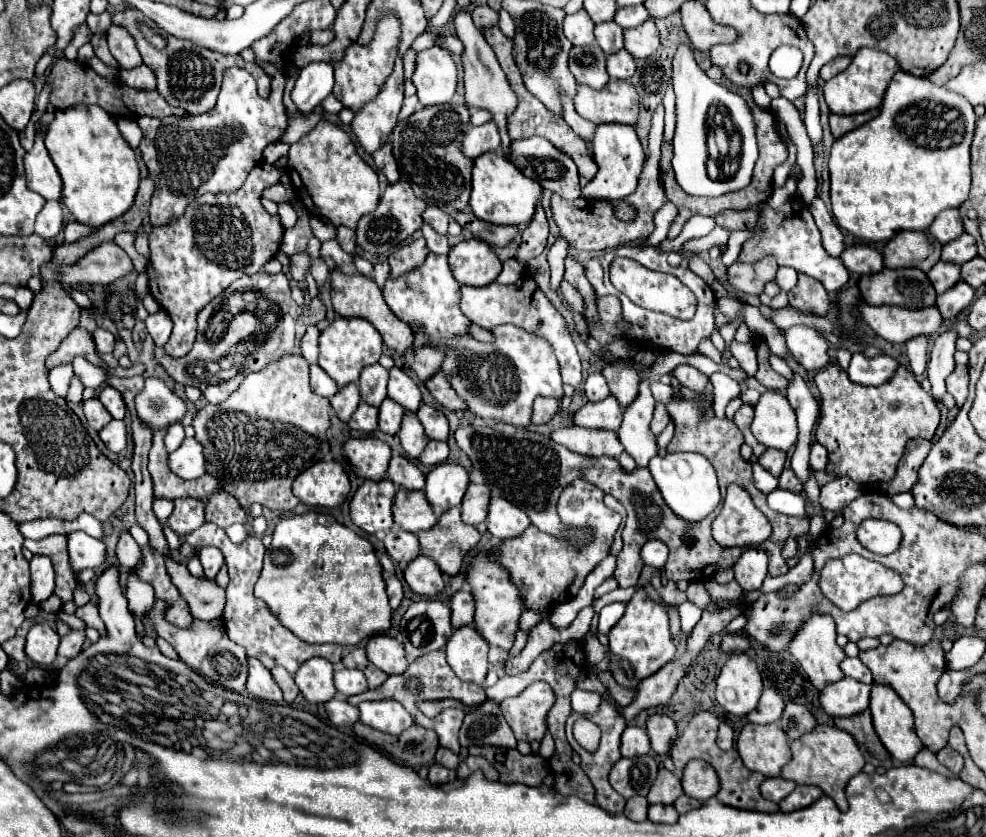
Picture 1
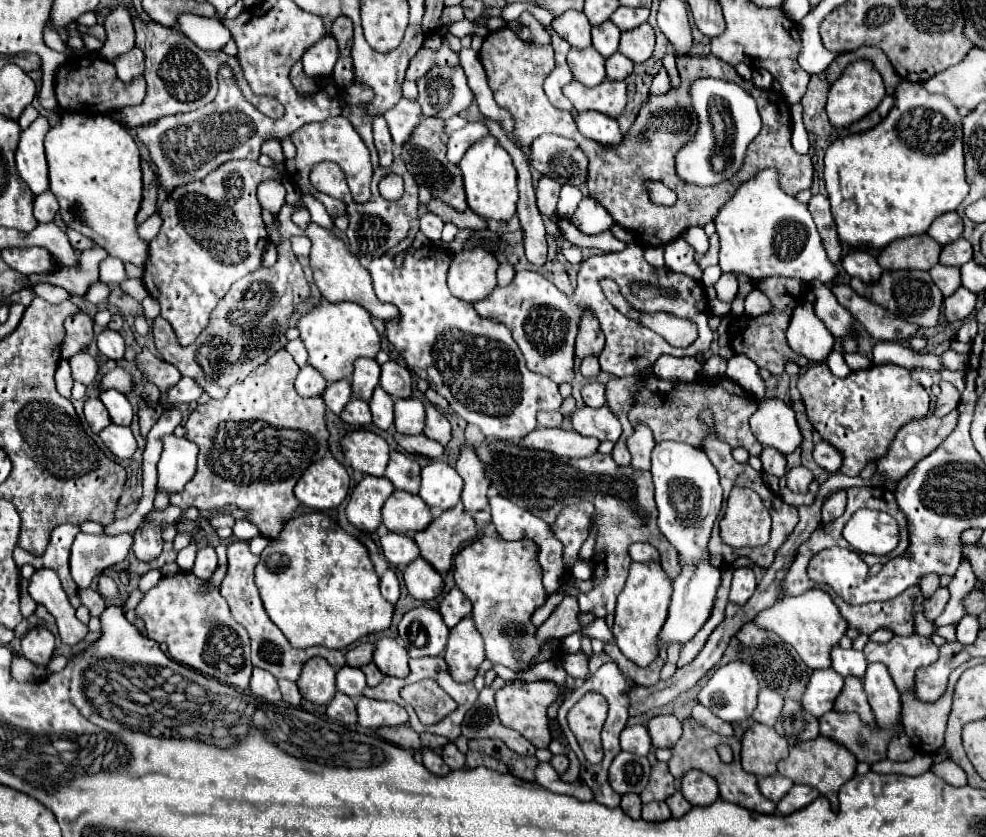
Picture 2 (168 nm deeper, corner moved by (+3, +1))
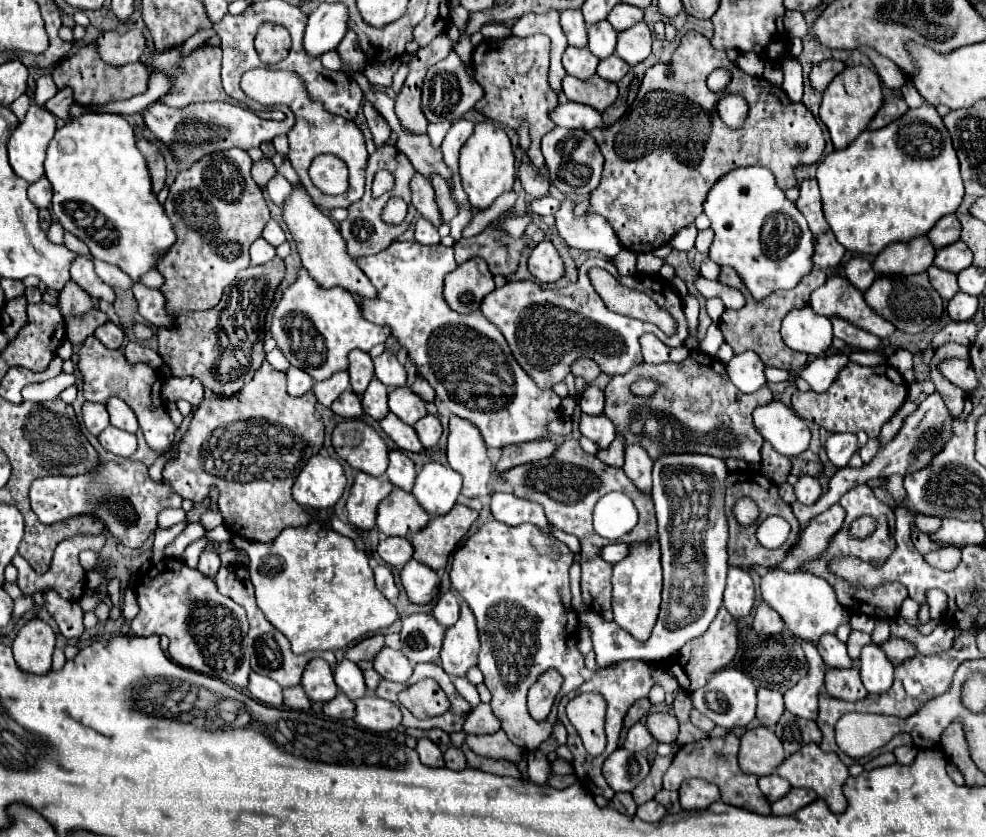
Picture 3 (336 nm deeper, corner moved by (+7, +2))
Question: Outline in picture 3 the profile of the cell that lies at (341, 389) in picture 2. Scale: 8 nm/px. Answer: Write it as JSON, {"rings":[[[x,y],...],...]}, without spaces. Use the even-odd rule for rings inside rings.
{"rings":[[[337,372],[331,378],[327,378],[323,382],[317,382],[313,392],[323,406],[331,406],[333,400],[337,400],[337,396],[341,392],[345,392],[345,388],[349,388],[349,374],[347,372]]]}

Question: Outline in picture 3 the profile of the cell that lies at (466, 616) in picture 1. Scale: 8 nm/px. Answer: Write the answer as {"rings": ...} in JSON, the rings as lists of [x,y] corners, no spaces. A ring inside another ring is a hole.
{"rings":[[[453,592],[443,594],[433,608],[433,616],[441,626],[445,626],[445,628],[453,626],[459,620],[459,600],[457,600],[457,596]]]}

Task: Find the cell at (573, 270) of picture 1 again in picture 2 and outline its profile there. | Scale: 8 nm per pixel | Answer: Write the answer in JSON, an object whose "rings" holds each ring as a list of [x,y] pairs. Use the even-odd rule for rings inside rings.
{"rings":[[[585,311],[579,321],[579,335],[575,341],[575,355],[587,357],[587,355],[599,355],[605,345],[605,335],[599,327],[599,321],[593,313]]]}

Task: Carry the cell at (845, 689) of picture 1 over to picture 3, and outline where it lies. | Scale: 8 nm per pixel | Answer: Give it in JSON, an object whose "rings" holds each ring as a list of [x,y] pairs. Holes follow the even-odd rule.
{"rings":[[[801,640],[801,646],[803,646],[807,662],[809,662],[809,672],[807,672],[807,676],[803,676],[799,680],[799,684],[795,684],[793,688],[789,688],[785,692],[785,708],[799,718],[817,720],[819,690],[823,688],[823,674],[825,674],[827,666],[821,660],[813,642]]]}

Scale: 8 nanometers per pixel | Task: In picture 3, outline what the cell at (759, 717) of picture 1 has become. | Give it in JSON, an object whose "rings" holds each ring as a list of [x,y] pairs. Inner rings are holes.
{"rings":[[[759,688],[757,690],[757,720],[767,726],[773,728],[777,724],[777,720],[781,718],[781,714],[785,712],[783,706],[783,694],[769,690],[769,688]]]}

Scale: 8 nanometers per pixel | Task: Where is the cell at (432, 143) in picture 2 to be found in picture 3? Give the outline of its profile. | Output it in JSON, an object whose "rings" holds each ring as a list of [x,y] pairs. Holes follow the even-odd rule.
{"rings":[[[433,176],[431,182],[433,182],[433,188],[435,188],[435,202],[437,202],[439,214],[441,214],[443,222],[449,222],[457,214],[457,208],[453,204],[451,196],[449,196],[449,186],[441,176]]]}

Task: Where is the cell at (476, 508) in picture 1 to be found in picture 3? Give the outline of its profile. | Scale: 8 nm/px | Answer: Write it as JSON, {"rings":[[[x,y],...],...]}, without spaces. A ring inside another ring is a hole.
{"rings":[[[459,416],[449,418],[449,438],[447,438],[447,462],[463,476],[463,490],[467,498],[487,496],[489,478],[493,464],[487,456],[487,446],[479,428]]]}

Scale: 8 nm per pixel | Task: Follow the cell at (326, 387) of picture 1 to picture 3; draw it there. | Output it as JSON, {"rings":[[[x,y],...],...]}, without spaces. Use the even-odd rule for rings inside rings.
{"rings":[[[289,368],[285,374],[287,374],[287,392],[291,396],[301,396],[313,388],[313,380],[307,372],[299,368]]]}

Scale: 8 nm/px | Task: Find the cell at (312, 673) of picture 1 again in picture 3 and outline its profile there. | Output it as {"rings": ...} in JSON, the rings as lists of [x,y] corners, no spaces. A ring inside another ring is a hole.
{"rings":[[[313,658],[307,664],[301,686],[305,688],[305,694],[315,702],[329,702],[333,696],[337,696],[339,690],[333,682],[333,672],[323,658]]]}

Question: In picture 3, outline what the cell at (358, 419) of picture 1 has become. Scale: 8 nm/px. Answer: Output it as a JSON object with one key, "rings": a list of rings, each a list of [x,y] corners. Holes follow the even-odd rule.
{"rings":[[[345,390],[333,404],[331,410],[335,414],[339,414],[341,418],[361,418],[363,416],[363,408],[361,408],[361,400],[353,390]]]}

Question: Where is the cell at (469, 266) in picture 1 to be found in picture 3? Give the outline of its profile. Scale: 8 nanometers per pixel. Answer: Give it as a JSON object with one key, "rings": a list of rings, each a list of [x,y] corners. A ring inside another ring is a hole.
{"rings":[[[481,258],[467,260],[445,278],[445,302],[459,314],[479,310],[481,300],[495,290],[493,274]]]}

